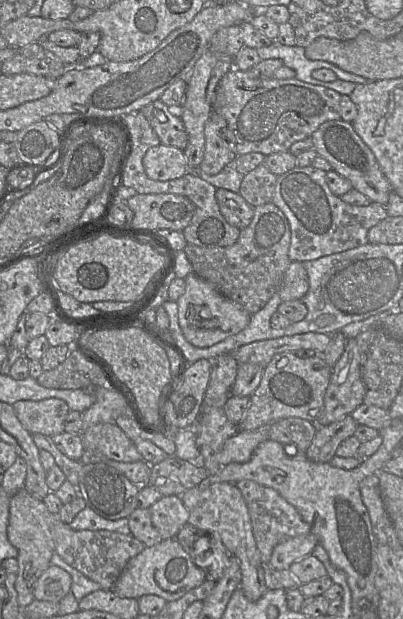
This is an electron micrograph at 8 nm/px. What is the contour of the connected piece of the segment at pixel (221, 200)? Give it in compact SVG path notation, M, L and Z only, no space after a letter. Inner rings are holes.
M217 188L216 200L221 214L230 225L242 230L251 223L255 207L249 205L240 193Z

